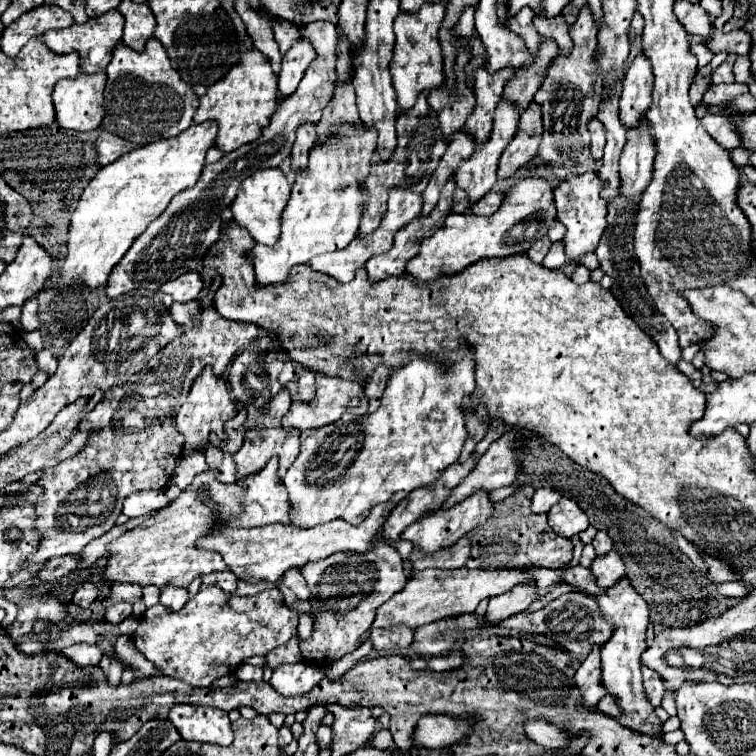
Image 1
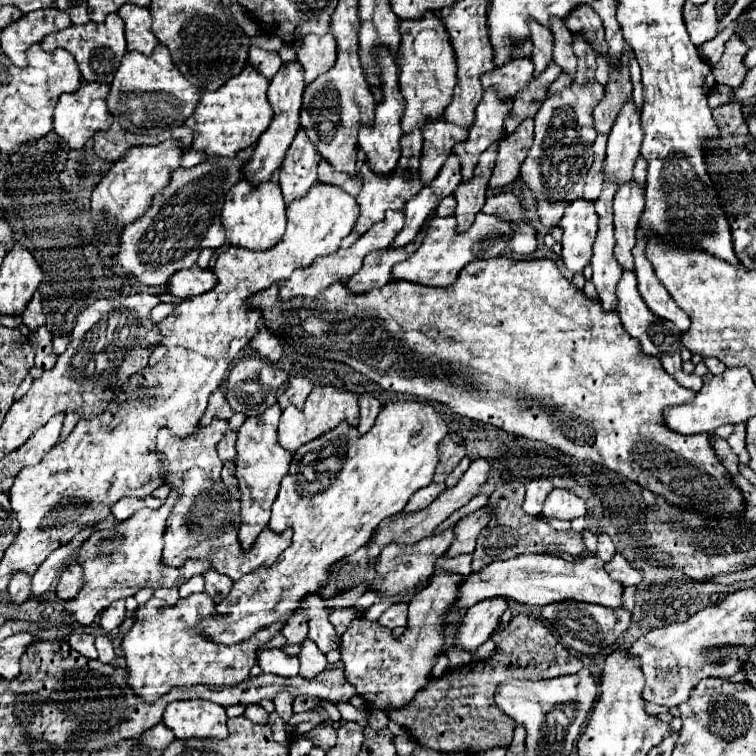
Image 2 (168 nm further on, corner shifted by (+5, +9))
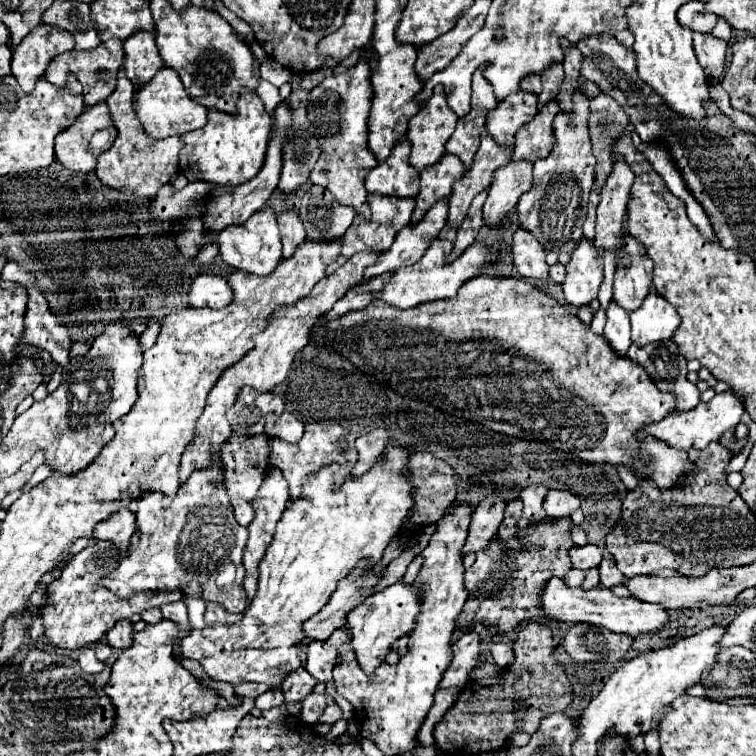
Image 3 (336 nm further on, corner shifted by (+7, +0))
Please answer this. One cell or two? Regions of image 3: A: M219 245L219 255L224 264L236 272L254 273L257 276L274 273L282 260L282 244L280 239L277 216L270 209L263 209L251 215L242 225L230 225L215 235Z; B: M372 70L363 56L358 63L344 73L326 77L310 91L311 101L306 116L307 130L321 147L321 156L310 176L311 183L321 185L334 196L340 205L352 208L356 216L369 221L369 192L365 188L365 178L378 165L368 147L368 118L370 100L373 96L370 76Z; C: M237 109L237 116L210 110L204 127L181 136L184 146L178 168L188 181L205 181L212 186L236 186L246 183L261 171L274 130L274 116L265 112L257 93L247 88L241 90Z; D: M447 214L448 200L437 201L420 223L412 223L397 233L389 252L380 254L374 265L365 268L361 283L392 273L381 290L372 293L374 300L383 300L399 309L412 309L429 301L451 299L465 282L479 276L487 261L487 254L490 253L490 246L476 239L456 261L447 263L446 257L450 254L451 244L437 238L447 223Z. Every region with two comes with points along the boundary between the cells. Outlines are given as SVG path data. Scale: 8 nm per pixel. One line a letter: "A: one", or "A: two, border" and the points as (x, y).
A: one
B: one
C: one
D: two, border (436, 238), (428, 245), (414, 264), (398, 268), (392, 273)

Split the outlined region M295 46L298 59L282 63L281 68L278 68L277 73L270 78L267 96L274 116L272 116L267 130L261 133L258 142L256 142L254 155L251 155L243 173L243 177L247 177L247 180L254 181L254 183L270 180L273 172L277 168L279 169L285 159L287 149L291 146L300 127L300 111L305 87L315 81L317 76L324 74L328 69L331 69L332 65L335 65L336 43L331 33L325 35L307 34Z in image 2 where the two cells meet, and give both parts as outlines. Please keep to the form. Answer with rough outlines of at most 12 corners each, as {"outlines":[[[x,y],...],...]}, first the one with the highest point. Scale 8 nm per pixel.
{"outlines":[[[331,33],[307,34],[295,46],[306,86],[335,65]],[[298,59],[282,63],[267,96],[274,116],[243,177],[270,180],[300,127]]]}

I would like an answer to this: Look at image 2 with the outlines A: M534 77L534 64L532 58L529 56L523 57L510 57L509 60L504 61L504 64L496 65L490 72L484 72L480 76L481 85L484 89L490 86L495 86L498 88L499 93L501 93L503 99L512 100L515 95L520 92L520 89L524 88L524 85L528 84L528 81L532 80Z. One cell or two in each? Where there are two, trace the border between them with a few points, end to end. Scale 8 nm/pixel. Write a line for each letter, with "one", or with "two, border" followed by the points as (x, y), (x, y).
A: one

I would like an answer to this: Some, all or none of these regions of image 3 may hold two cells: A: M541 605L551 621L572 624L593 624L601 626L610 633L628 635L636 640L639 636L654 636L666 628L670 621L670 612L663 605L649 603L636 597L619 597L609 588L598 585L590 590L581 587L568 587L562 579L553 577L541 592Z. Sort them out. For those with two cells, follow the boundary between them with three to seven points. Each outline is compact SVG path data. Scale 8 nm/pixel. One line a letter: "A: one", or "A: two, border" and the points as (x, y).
A: one

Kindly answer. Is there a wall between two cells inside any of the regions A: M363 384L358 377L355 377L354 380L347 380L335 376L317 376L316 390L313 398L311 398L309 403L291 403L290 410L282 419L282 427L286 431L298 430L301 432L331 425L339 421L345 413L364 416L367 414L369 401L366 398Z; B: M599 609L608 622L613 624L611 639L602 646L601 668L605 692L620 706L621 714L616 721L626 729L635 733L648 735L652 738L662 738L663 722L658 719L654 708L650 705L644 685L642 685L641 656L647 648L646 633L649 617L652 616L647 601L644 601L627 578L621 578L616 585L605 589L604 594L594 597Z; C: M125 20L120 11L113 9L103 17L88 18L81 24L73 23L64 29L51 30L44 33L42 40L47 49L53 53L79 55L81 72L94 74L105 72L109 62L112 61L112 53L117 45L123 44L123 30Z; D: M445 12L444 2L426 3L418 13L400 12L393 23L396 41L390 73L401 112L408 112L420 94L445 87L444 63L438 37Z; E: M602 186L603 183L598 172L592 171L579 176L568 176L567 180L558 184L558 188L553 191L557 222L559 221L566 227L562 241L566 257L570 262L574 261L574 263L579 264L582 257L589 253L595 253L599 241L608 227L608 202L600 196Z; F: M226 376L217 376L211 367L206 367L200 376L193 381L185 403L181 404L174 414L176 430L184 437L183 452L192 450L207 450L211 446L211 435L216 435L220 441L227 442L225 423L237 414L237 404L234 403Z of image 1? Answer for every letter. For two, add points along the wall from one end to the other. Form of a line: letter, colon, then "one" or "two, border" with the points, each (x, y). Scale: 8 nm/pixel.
A: one
B: one
C: one
D: one
E: one
F: one

